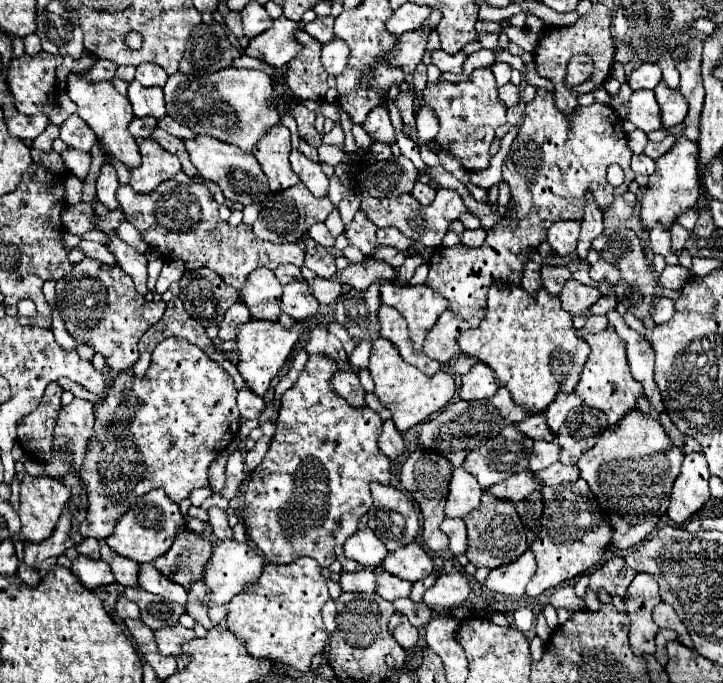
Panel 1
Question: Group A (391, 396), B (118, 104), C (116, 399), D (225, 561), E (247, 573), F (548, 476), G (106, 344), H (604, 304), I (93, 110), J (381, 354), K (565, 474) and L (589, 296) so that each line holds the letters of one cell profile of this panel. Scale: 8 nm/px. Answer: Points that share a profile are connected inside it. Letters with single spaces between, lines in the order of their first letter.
A J
B I
C
D E
F K
G
H
L

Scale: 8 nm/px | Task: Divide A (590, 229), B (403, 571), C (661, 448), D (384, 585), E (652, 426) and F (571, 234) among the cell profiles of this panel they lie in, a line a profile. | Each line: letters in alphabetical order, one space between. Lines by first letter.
A
B
C E
D
F

